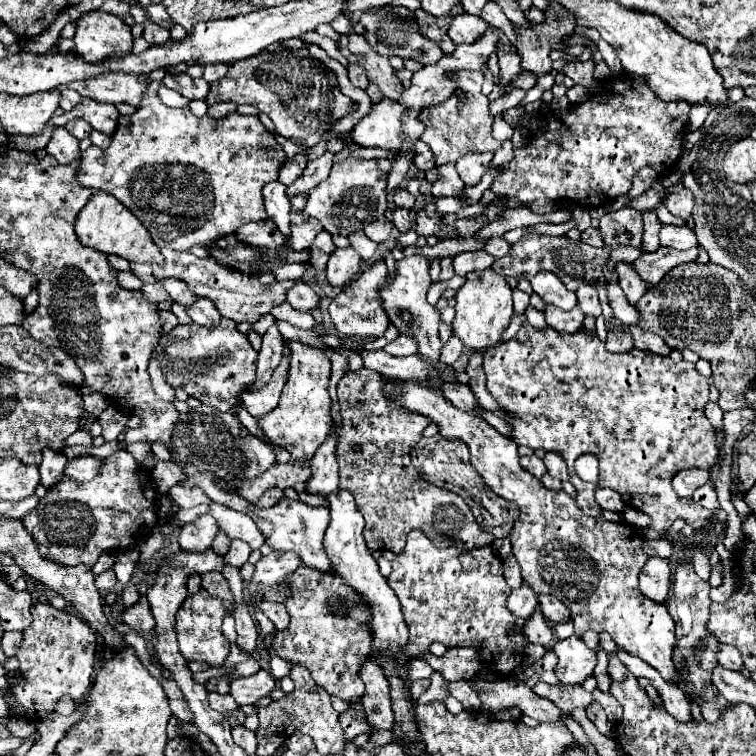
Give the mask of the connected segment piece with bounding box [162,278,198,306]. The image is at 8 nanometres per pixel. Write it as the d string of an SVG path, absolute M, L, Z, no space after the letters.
M168 278L168 280L162 280L162 286L168 290L172 302L178 302L178 304L190 306L190 302L194 302L194 298L198 298L192 290L188 290L188 286L186 286L182 280Z

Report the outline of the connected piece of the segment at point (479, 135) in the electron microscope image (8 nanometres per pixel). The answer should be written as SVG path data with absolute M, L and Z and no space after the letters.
M462 70L462 74L454 74L454 94L446 100L440 102L438 106L428 106L420 112L420 120L424 122L426 130L422 134L422 140L432 148L432 152L436 154L436 164L442 166L446 162L456 162L460 156L468 154L468 152L496 152L500 148L500 142L496 138L492 138L492 114L490 114L490 100L482 94L482 80L484 74L482 72L474 72L474 70Z

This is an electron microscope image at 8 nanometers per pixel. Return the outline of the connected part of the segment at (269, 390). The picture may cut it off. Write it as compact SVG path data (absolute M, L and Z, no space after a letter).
M286 346L286 350L282 352L282 362L280 366L274 370L270 382L262 388L256 388L256 390L246 390L242 392L242 406L254 416L262 416L270 410L274 410L278 406L278 400L280 400L280 394L282 394L282 388L286 384L286 374L288 374L288 368L290 368L290 348Z

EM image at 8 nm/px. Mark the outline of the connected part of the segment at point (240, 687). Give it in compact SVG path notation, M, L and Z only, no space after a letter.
M260 670L258 674L248 678L242 676L230 680L230 694L240 706L254 704L258 698L268 696L272 690L274 690L274 678L266 670Z

